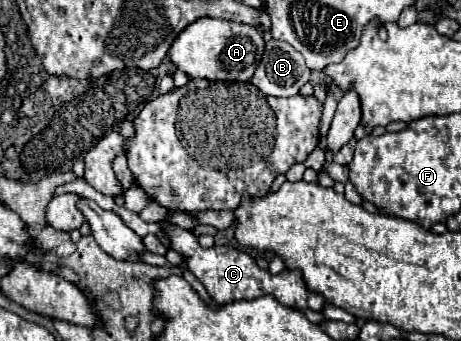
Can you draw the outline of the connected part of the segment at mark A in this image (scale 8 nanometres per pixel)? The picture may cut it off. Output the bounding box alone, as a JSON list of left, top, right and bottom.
[168,17,264,81]

